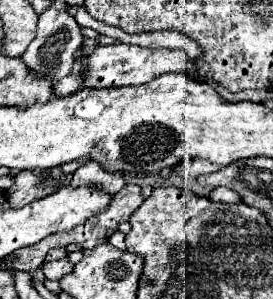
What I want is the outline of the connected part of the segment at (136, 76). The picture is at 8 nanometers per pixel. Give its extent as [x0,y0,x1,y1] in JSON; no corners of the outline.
[82,44,192,88]

